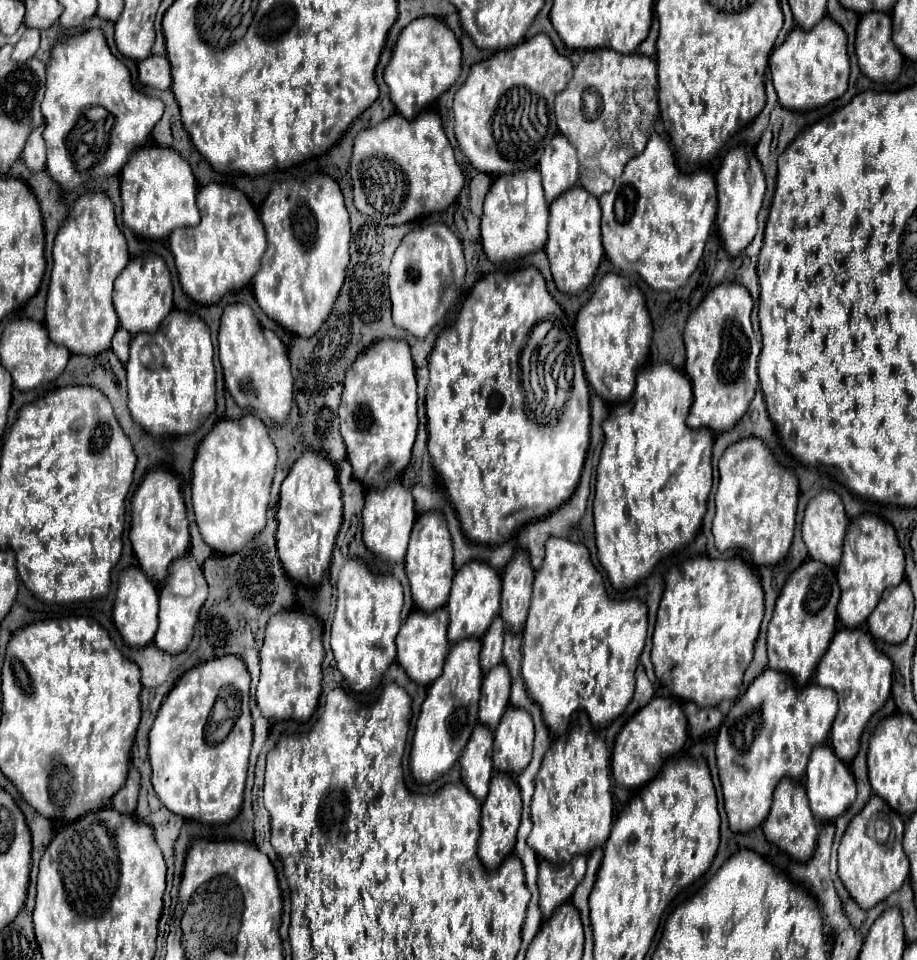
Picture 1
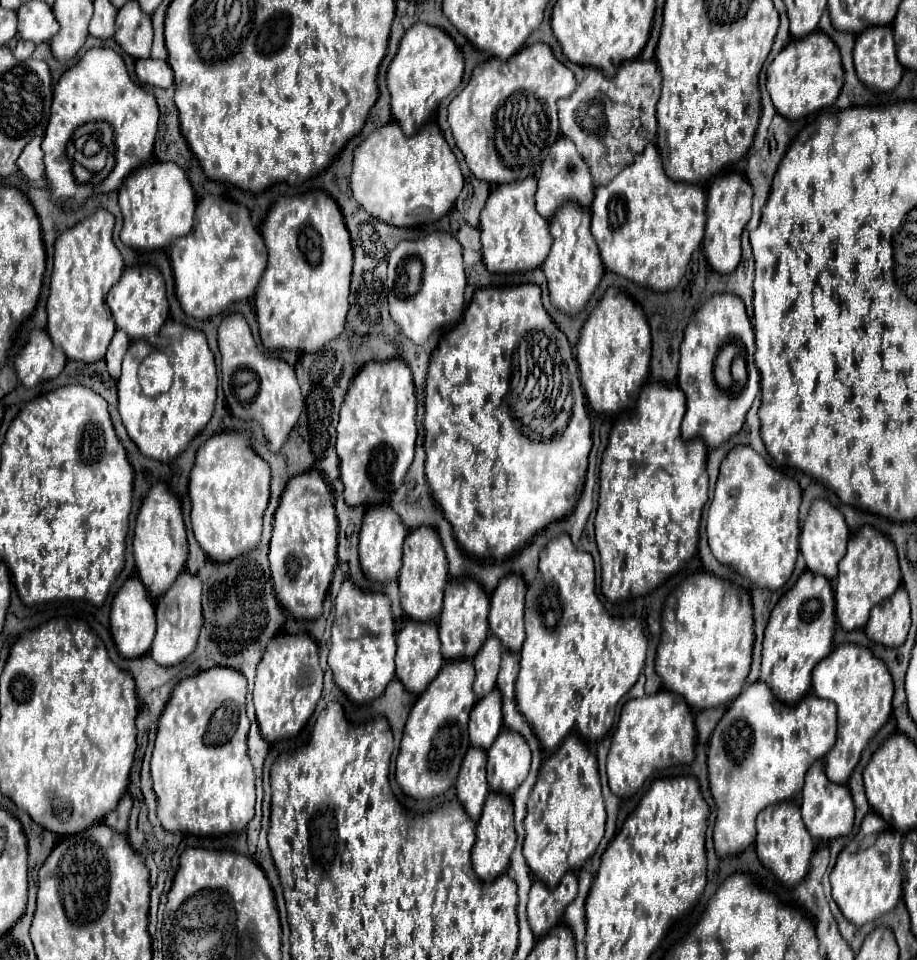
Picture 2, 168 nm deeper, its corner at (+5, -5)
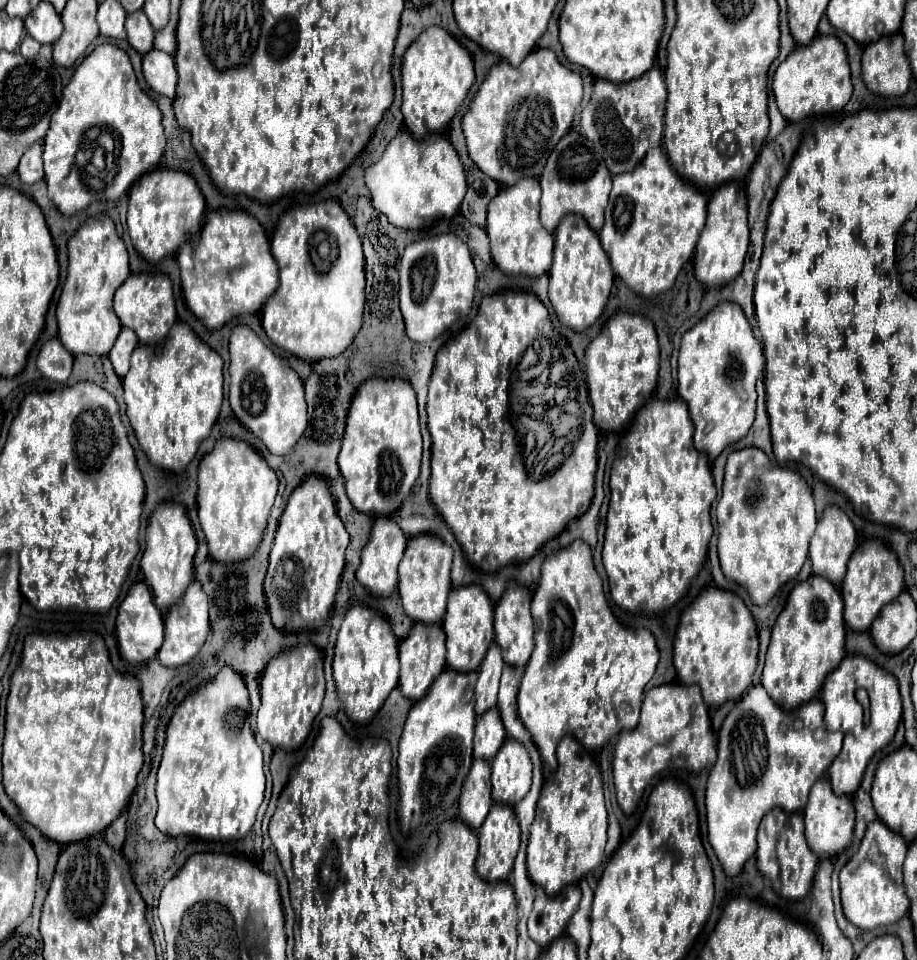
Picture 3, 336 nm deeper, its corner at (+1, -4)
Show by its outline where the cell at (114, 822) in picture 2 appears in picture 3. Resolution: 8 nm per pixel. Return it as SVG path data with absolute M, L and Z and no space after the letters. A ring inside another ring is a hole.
M124 810L108 828L106 828L106 842L112 846L112 848L122 848L124 844L124 838L126 838L126 816L128 812Z

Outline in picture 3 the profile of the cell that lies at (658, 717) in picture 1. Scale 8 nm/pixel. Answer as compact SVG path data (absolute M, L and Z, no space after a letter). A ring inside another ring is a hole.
M664 684L656 686L646 692L642 708L640 708L640 720L638 726L626 732L620 732L618 742L614 746L614 788L618 796L618 804L626 814L632 814L644 794L644 788L654 778L656 772L674 766L687 768L691 772L700 772L704 766L712 766L716 762L716 742L710 728L708 708L702 700L698 686L686 686L686 684Z

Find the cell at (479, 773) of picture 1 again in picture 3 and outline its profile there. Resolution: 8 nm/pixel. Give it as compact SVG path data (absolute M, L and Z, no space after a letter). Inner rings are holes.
M474 760L466 784L462 784L462 796L458 800L460 818L474 830L478 830L492 806L490 796L490 764L486 760Z

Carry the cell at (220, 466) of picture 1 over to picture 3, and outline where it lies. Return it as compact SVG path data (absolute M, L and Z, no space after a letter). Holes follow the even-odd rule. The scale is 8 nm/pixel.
M220 438L198 468L198 518L210 556L216 562L242 562L262 542L266 520L278 492L278 478L264 458L246 442Z

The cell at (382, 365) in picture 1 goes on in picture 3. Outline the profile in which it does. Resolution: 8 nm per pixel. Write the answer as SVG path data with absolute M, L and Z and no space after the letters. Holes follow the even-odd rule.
M368 378L350 404L346 432L342 440L342 450L338 456L340 472L346 480L346 494L352 506L364 514L376 516L390 516L402 504L402 500L410 494L414 480L420 474L420 458L422 458L422 436L418 426L418 406L416 406L416 392L412 384L404 378L384 380L384 378Z

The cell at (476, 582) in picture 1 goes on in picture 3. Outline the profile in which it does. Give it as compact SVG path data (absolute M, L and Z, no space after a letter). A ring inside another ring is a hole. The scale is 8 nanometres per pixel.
M470 584L470 586L458 586L452 588L448 610L444 616L444 632L446 632L446 666L454 668L458 672L472 672L478 670L482 656L486 654L486 648L494 640L494 628L492 628L492 612L494 606L484 592L482 586Z

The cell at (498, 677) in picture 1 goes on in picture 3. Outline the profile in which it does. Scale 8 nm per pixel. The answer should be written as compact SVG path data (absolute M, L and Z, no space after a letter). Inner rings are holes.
M490 708L478 716L474 726L474 756L482 760L492 760L506 740L506 732L502 728L502 718L498 716L498 708Z

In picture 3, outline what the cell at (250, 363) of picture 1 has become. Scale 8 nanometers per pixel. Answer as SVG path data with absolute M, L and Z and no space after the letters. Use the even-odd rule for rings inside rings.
M236 324L232 328L230 334L230 406L236 414L236 418L248 428L252 430L264 444L266 448L276 454L276 456L284 456L288 454L294 444L298 442L298 438L302 436L302 432L306 430L306 400L304 400L304 384L300 380L300 376L290 368L288 360L276 356L272 350L268 350L264 346L264 342L254 334L254 330L246 324Z

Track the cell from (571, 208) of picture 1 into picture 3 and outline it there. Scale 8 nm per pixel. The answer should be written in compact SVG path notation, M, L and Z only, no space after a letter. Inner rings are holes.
M578 214L564 216L554 232L554 262L550 268L550 302L560 322L576 332L590 328L610 296L614 272L596 232Z

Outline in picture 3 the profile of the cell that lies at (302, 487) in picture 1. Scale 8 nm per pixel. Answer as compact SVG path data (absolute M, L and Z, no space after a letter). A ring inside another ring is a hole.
M308 476L290 494L288 506L276 530L274 546L270 552L270 568L264 580L266 602L276 628L322 628L338 592L340 576L344 570L346 546L348 532L344 530L344 524L338 518L328 482L320 476Z

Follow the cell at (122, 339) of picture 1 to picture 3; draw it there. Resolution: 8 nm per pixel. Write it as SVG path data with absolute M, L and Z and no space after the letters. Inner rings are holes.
M122 328L122 332L120 332L120 336L118 336L118 340L116 340L116 344L112 346L112 350L110 350L110 354L108 354L108 358L110 358L110 362L112 362L114 370L116 370L116 374L118 374L120 378L126 376L126 372L128 372L128 368L130 368L130 354L132 354L132 350L134 350L136 346L138 346L136 334L134 334L130 328Z

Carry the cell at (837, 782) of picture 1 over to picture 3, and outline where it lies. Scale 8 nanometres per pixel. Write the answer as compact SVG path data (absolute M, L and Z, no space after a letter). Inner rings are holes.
M820 778L814 782L814 788L810 790L810 798L804 808L804 824L806 824L806 840L812 852L816 852L818 858L832 858L852 842L854 836L852 800L848 796L834 796L828 778Z

